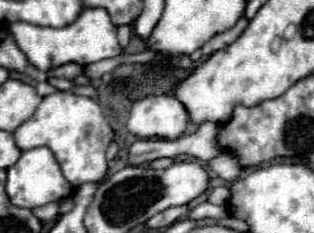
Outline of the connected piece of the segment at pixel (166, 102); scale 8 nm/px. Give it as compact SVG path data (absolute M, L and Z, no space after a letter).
M146 96L130 108L128 130L138 138L176 140L188 126L188 112L174 96Z

